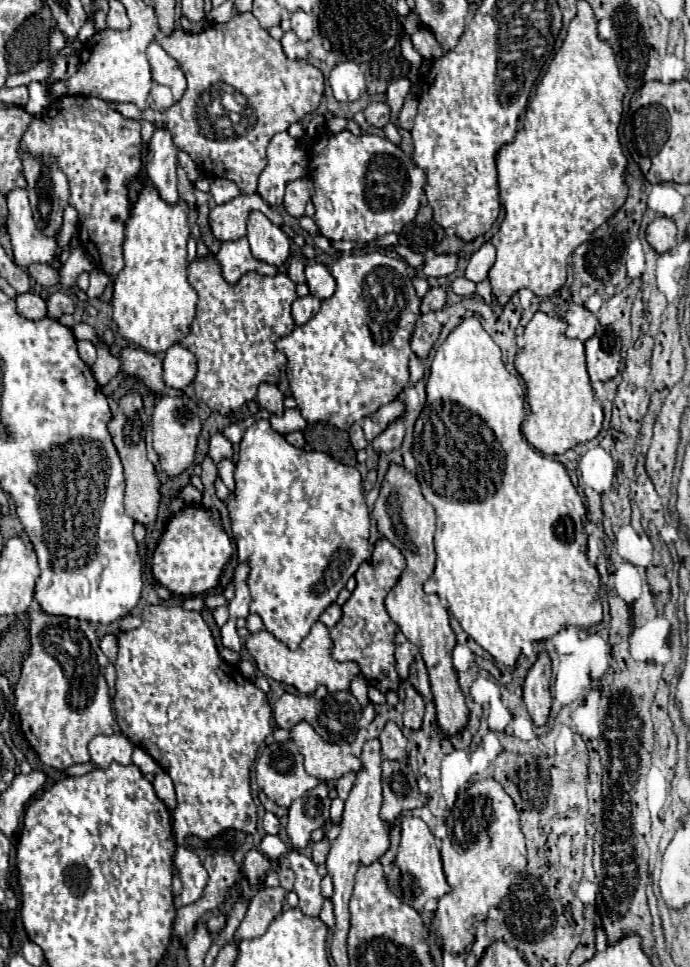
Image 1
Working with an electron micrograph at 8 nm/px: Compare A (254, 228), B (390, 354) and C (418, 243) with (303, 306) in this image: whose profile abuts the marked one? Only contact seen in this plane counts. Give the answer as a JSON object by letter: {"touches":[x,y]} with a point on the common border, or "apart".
{"A":"apart","B":{"touches":[311,317]},"C":"apart"}

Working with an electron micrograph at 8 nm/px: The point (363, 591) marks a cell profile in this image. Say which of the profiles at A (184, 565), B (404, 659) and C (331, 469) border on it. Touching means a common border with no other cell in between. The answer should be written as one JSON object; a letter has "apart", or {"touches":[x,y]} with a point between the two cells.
{"A":"apart","B":{"touches":[394,657]},"C":{"touches":[364,563]}}

